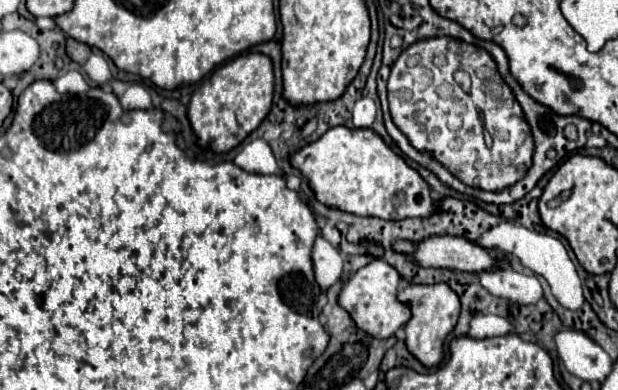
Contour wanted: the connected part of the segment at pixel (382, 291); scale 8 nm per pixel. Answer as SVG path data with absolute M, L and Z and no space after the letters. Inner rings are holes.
M372 260L344 282L344 288L338 296L338 304L352 316L360 330L376 338L388 338L410 320L410 308L396 298L398 282L400 274L394 266L386 264L384 260Z

